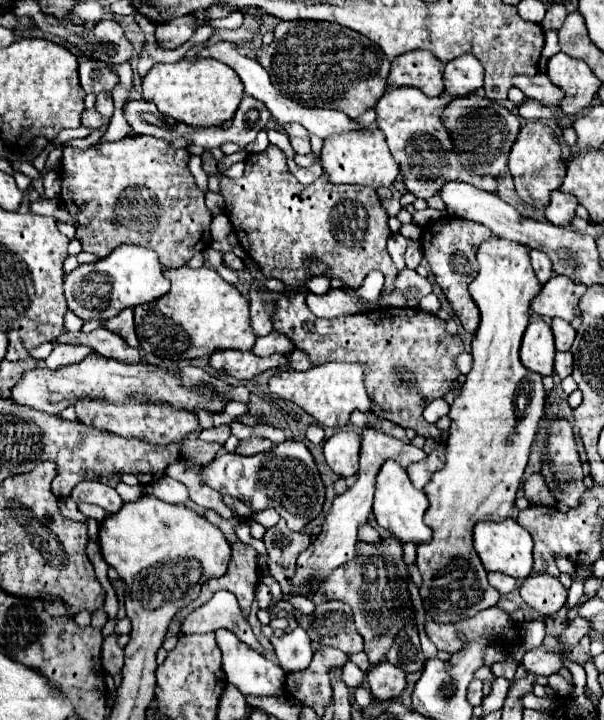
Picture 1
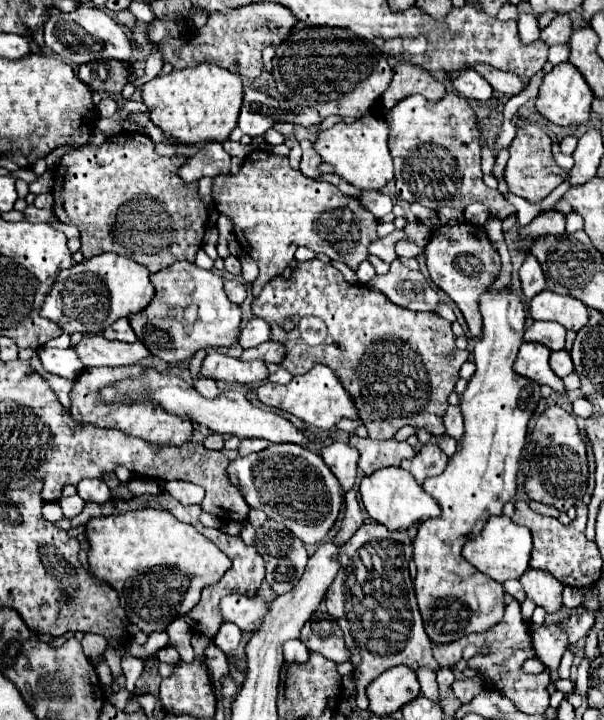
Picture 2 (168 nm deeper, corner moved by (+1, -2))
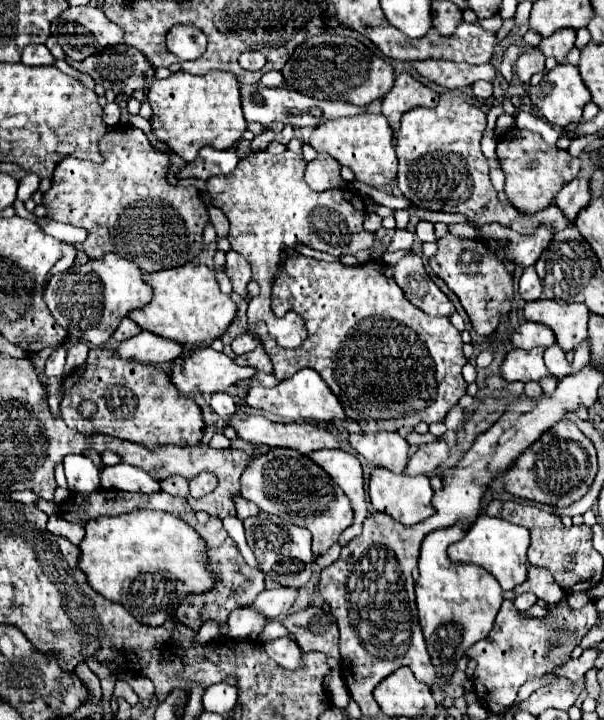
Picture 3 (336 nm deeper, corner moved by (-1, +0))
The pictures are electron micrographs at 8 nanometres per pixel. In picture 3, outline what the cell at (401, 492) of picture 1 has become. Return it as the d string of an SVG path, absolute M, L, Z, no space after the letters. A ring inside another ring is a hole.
M373 468L371 470L371 478L369 478L369 498L375 510L389 514L393 520L405 524L405 526L413 526L419 520L425 520L427 516L433 514L431 508L431 496L433 496L433 488L429 484L427 476L409 476L409 474L393 474L385 468Z

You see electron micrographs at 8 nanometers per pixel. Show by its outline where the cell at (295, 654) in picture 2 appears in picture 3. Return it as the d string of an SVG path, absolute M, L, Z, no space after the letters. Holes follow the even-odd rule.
M289 636L283 638L275 638L269 642L263 642L263 648L267 652L269 658L273 658L277 664L281 664L283 668L291 668L295 670L301 664L301 648L295 644L295 640L291 640Z

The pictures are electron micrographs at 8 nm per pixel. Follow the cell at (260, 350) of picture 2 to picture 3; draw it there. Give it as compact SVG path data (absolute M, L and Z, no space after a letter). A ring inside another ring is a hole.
M257 346L253 352L235 356L235 362L237 362L239 366L251 366L251 368L255 368L257 372L273 372L271 360L269 360L269 356L265 354L263 346Z

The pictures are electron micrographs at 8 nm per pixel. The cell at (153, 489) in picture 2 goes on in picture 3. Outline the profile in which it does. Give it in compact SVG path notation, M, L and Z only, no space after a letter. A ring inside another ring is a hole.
M115 464L101 470L101 488L153 494L159 492L159 482L155 482L147 472L139 468L131 468L129 464Z

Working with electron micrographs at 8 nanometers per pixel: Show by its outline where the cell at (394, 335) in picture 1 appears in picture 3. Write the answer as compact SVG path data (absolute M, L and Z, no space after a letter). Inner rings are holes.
M289 254L281 272L273 280L271 310L277 318L285 316L289 310L301 314L309 336L299 348L287 350L275 344L265 322L257 324L257 334L273 362L273 374L279 380L287 380L301 368L313 368L339 398L347 418L357 420L363 432L393 432L401 426L417 426L419 422L443 422L467 388L461 374L461 368L467 364L461 350L461 334L449 318L433 318L415 308L393 280L393 270L389 268L387 276L383 264L387 262L369 260L363 266L345 266L341 262L321 262L301 254Z

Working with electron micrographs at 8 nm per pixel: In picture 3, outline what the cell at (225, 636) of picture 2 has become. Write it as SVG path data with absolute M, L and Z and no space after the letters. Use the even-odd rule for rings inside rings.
M253 608L235 610L229 616L229 638L235 640L257 640L261 630L265 628L267 620L261 612L253 612Z

